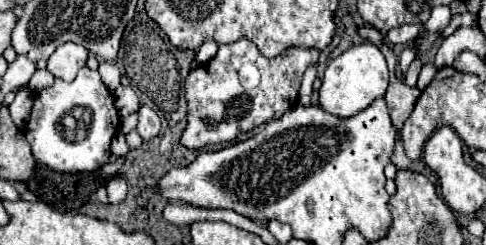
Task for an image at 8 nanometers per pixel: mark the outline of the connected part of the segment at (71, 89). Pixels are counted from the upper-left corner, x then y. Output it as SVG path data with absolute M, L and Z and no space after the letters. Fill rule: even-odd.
M84 66L72 82L64 82L56 78L50 88L34 96L34 106L26 126L26 136L32 146L32 154L40 164L58 172L94 172L108 160L110 140L118 132L118 124L120 124L120 116L114 106L114 98L110 90L104 86L96 70L90 70L88 66ZM76 106L88 108L92 116L88 118L88 122L84 122L86 126L78 128L82 130L82 132L76 132L80 136L74 134L70 136L72 140L66 140L58 124L62 124L62 118L68 116ZM66 146L72 146L72 148L66 148Z

